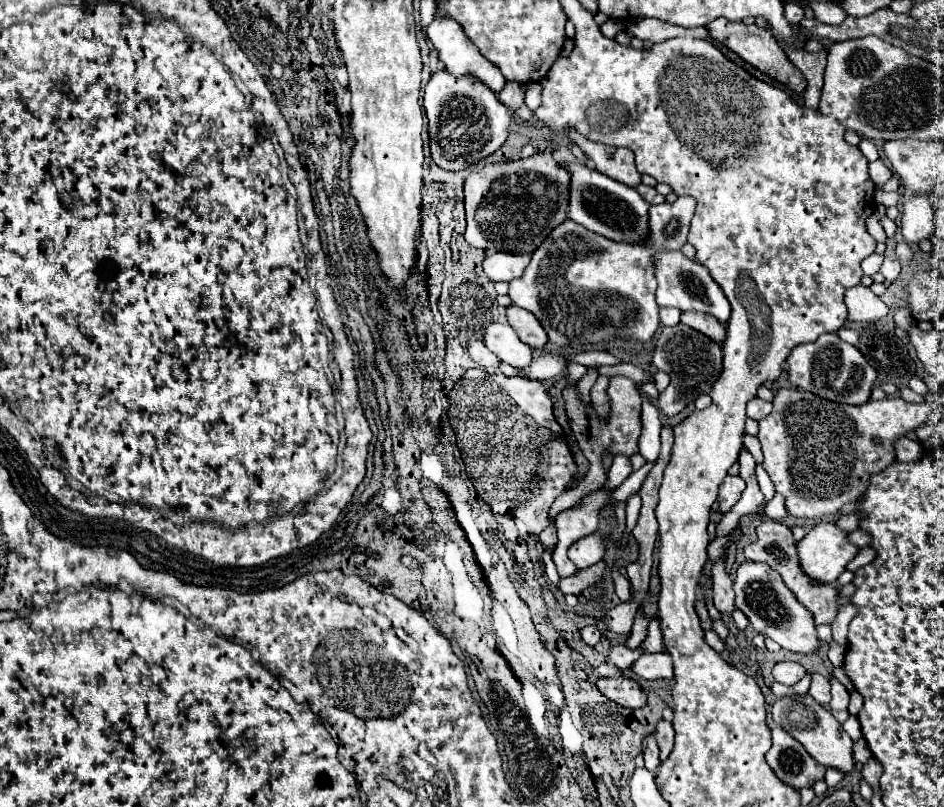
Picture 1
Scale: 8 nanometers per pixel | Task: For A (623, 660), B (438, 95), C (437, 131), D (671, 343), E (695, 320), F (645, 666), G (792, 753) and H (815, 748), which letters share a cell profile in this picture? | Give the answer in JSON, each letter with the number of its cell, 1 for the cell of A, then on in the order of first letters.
{"A":1,"B":2,"C":2,"D":3,"E":4,"F":5,"G":6,"H":7}

